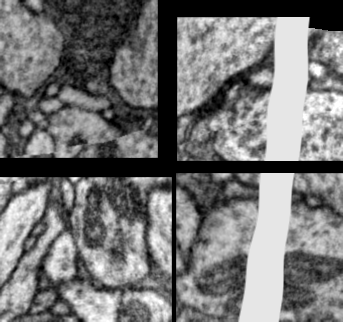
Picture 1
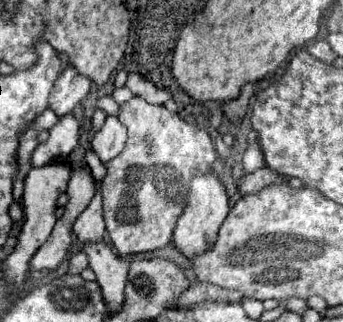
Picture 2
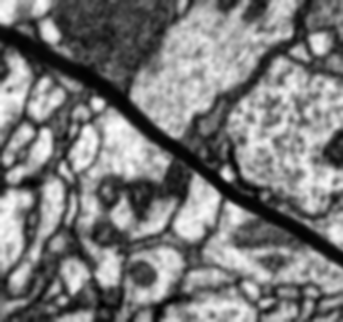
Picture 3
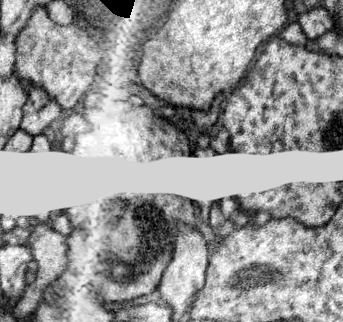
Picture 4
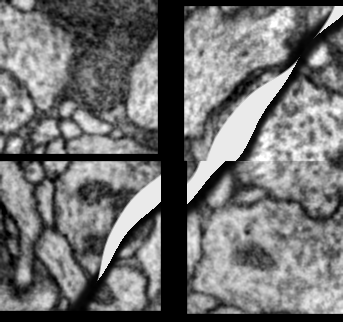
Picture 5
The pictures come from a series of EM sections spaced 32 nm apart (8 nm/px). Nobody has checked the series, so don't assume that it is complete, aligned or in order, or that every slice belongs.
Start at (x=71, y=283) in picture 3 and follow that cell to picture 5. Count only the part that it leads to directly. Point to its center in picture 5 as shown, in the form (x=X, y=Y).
(x=60, y=260)

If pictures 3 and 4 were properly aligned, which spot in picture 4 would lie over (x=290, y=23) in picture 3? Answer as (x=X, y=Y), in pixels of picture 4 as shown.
(x=281, y=10)

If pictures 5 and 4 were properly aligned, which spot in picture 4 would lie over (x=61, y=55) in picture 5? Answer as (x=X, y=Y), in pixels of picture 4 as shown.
(x=91, y=60)

